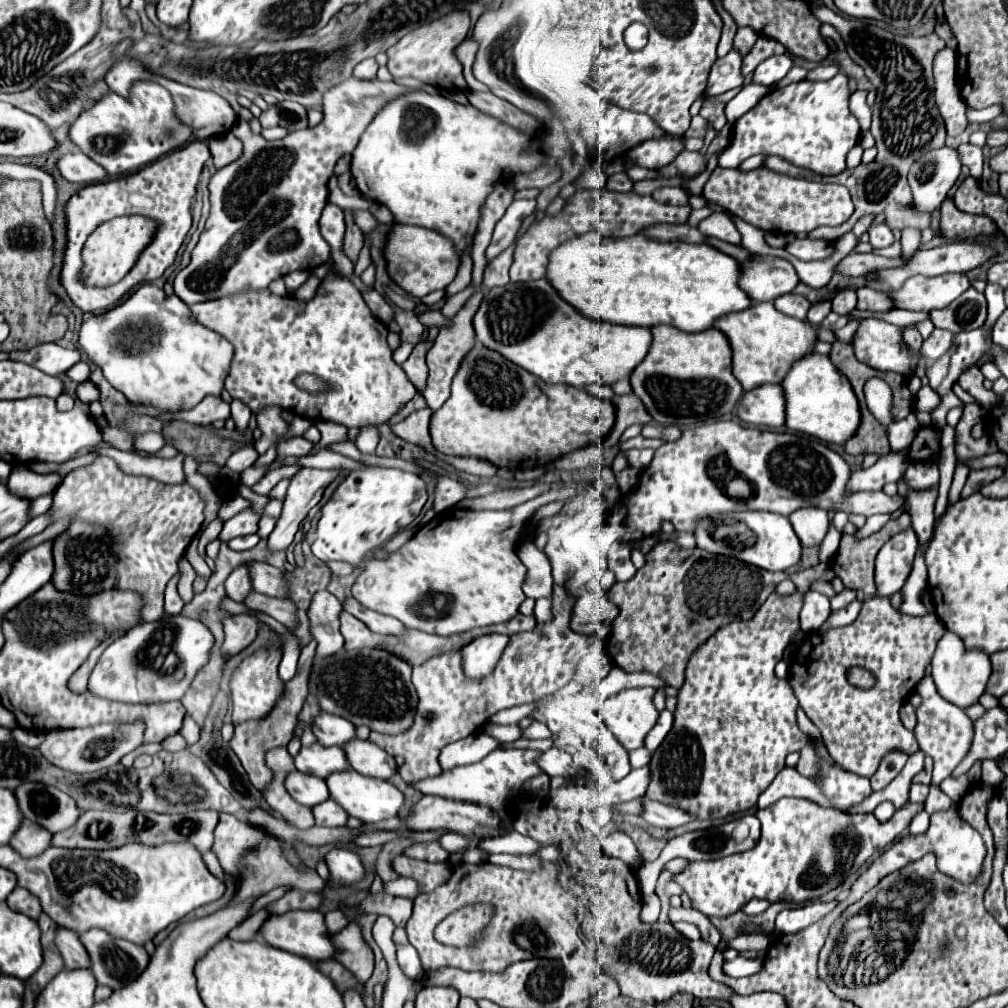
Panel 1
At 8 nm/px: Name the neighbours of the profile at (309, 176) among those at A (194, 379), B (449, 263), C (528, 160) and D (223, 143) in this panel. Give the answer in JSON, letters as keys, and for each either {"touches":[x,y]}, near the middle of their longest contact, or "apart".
{"A":{"touches":[180,299]},"B":"apart","C":{"touches":[374,117]},"D":{"touches":[240,153]}}

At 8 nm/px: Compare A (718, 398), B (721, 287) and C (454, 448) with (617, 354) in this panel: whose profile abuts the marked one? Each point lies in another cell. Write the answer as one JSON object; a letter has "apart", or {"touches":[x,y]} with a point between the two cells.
{"A":{"touches":[646,353]},"B":{"touches":[586,314]},"C":{"touches":[525,368]}}

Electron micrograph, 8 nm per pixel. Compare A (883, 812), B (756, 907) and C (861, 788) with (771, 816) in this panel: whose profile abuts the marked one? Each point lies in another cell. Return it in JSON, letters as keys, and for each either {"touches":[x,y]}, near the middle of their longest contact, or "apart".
{"A":{"touches":[883,820]},"B":{"touches":[755,898]},"C":{"touches":[838,809]}}

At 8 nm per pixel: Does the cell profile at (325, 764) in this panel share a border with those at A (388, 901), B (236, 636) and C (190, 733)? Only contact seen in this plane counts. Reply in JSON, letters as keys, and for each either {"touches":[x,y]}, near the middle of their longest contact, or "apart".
{"A":"apart","B":"apart","C":"apart"}

